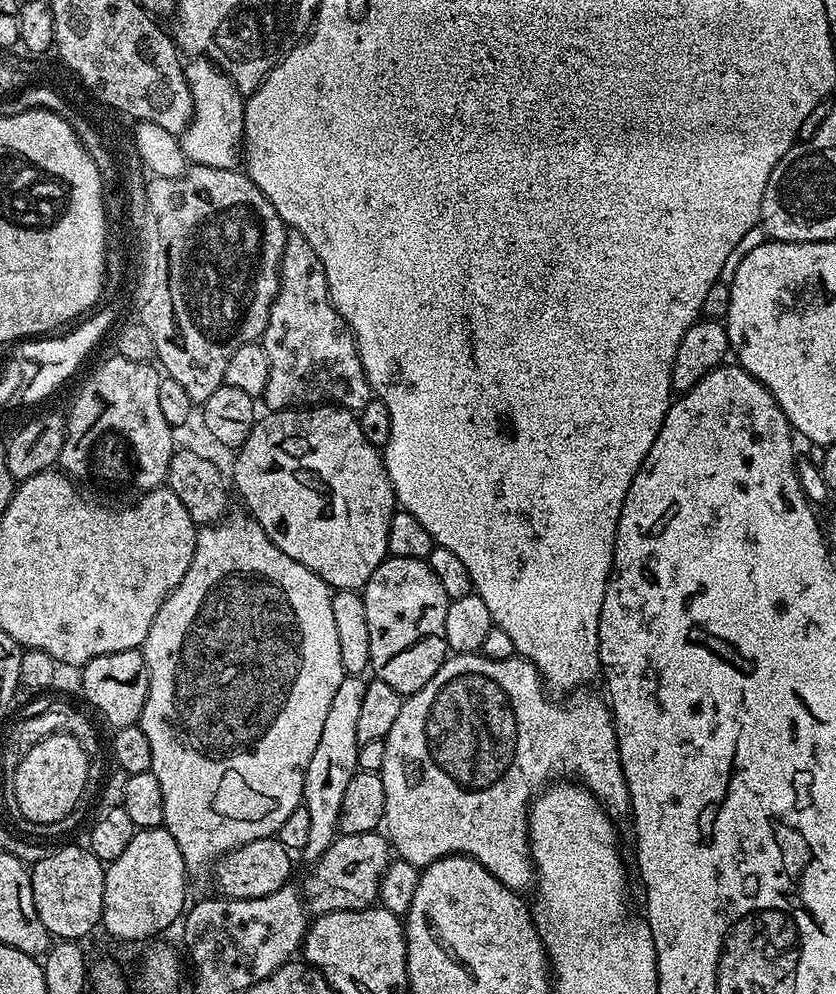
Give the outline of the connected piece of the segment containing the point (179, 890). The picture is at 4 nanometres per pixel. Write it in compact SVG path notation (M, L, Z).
M161 826L158 828L142 828L137 830L134 834L134 838L130 838L130 846L126 846L126 850L122 850L122 854L118 854L118 858L111 861L111 863L105 867L103 931L108 931L116 940L148 940L151 936L156 936L159 932L166 931L175 920L177 923L186 908L186 903L184 904L184 868L186 869L186 861L182 850L178 850L178 842L174 842L174 834L170 834L167 828Z

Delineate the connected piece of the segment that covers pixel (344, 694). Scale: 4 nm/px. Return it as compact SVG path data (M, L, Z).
M348 674L342 682L338 682L338 691L330 701L330 711L326 714L326 722L322 725L322 738L318 738L318 747L314 750L314 758L310 758L310 766L304 775L304 799L302 807L310 810L310 842L302 853L303 859L315 862L324 851L336 841L340 826L342 810L342 794L346 794L346 786L350 786L350 778L358 771L361 744L358 742L358 718L362 715L362 698L366 698L366 680L360 674Z

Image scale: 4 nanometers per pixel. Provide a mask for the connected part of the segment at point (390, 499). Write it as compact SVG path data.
M305 406L290 408L283 412L268 412L257 419L254 430L250 430L250 438L246 438L246 442L235 453L235 456L232 476L230 472L231 487L234 489L235 495L236 492L240 495L247 515L253 516L258 522L258 526L262 526L262 530L266 530L270 542L274 542L274 546L278 546L278 550L282 550L282 554L290 554L290 558L294 558L294 562L302 562L302 566L306 566L306 570L318 574L318 578L322 578L322 582L326 582L329 588L333 590L363 589L370 574L374 574L374 570L378 570L378 566L388 556L390 518L398 510L398 505L381 449L366 442L366 434L362 434L362 426L357 413L339 406Z

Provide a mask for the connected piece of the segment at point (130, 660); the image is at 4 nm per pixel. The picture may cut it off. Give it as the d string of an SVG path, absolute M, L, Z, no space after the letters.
M140 648L95 656L89 664L83 665L81 672L84 672L80 676L84 696L100 711L100 716L109 724L109 729L139 724L148 693L148 667Z

